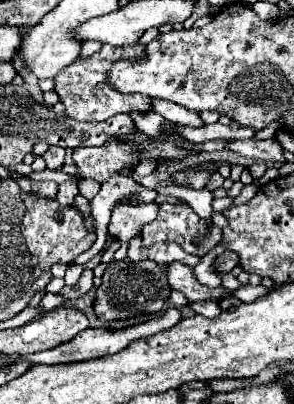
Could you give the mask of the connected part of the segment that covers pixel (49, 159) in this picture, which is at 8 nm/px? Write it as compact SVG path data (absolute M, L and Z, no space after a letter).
M50 147L42 155L48 169L60 169L64 165L64 157L66 157L66 149L62 149L62 147Z

